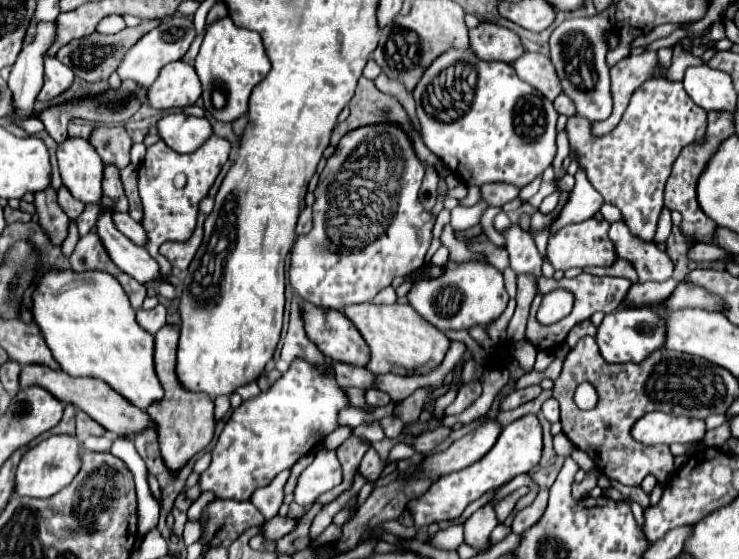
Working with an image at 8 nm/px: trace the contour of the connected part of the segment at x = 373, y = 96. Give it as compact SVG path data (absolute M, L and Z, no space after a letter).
M360 77L356 95L352 97L348 107L350 107L350 117L334 127L332 141L330 141L332 147L336 147L342 135L346 135L350 129L356 129L358 125L370 125L374 121L398 121L410 133L408 115L404 107L392 95L376 89L374 81L366 77Z

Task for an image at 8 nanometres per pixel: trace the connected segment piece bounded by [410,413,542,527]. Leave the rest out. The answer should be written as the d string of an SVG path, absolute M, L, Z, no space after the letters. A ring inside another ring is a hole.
M528 413L528 415L512 421L510 425L506 425L500 431L494 447L480 461L472 463L466 469L440 477L438 481L434 481L430 485L430 489L420 499L410 501L410 511L414 515L416 527L430 525L434 521L448 521L448 519L460 517L462 511L472 501L482 497L486 491L496 489L496 487L512 481L516 475L528 473L530 469L534 469L540 463L540 457L542 457L542 425L534 413Z

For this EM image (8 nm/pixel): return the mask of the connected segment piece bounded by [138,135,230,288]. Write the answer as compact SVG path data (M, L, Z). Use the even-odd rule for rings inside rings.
M212 135L198 151L194 151L190 155L176 153L164 141L158 141L152 147L148 147L146 159L142 161L142 165L138 169L138 189L140 189L140 197L142 197L142 205L144 205L142 225L144 225L146 233L150 235L150 245L146 245L146 249L159 263L161 277L145 284L147 288L166 282L164 277L166 279L172 273L172 265L159 254L159 247L164 241L186 241L194 233L198 205L208 195L212 183L216 181L216 177L220 173L220 165L224 165L228 161L228 153L230 153L230 143L218 135ZM178 173L186 175L184 187L174 185L174 177Z

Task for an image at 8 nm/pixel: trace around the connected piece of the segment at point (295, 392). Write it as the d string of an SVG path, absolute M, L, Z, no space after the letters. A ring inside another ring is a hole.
M296 357L290 363L290 369L282 373L280 379L270 385L268 391L260 393L254 399L244 401L240 407L232 411L232 417L228 419L224 431L218 437L216 447L212 449L212 463L210 467L200 475L200 489L212 491L216 499L234 499L234 501L248 501L250 495L270 485L270 481L284 469L292 467L302 455L316 449L334 429L338 429L338 415L342 409L352 407L348 393L338 385L334 377L334 363L330 359L324 361L324 365L312 365L302 357Z

